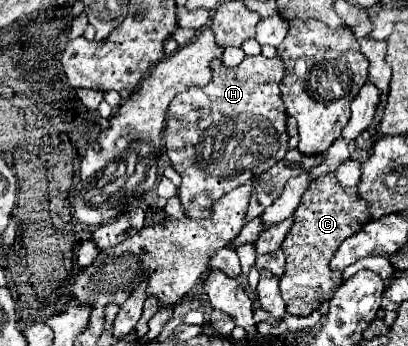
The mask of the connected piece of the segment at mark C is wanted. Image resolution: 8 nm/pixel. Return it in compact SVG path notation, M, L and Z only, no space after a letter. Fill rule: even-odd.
M333 174L319 176L309 184L309 190L301 198L301 206L294 212L294 224L281 244L285 274L279 278L279 288L289 314L311 314L341 284L341 272L331 272L329 260L339 244L355 234L367 218L369 208L357 198L357 188L341 188Z

